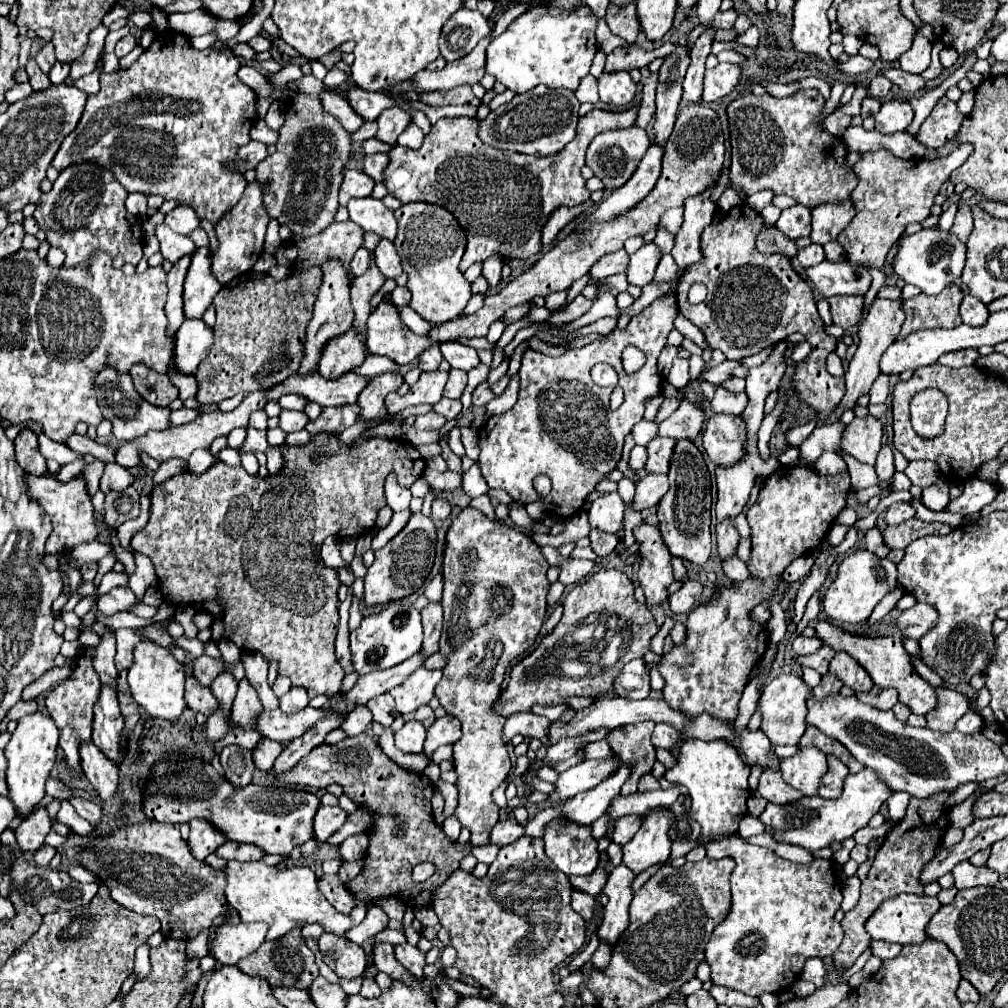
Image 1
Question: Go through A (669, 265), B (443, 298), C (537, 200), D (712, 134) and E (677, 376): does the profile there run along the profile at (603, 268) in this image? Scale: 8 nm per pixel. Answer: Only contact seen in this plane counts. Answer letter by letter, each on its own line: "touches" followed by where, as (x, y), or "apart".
A: apart
B: apart
C: apart
D: touches (601, 256)
E: apart

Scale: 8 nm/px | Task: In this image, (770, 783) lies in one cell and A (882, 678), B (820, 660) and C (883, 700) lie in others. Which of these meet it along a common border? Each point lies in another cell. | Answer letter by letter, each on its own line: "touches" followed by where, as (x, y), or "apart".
A: apart
B: apart
C: apart

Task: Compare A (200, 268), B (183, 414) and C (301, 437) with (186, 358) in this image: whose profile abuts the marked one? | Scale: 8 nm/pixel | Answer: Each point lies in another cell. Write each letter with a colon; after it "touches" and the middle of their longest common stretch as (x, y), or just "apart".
A: touches (193, 318)
B: apart
C: apart

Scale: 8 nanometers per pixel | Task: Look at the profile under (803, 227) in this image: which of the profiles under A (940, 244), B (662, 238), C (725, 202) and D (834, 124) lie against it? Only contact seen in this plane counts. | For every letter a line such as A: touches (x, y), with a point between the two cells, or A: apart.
A: apart
B: apart
C: apart
D: apart

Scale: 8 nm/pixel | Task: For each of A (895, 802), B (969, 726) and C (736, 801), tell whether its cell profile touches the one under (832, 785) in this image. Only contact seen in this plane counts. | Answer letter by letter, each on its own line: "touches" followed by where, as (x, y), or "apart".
A: apart
B: apart
C: apart

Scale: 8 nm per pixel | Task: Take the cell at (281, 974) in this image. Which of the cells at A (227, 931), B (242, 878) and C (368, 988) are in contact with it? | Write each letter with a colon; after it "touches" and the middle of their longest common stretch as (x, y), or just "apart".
A: touches (250, 953)
B: touches (283, 935)
C: apart

